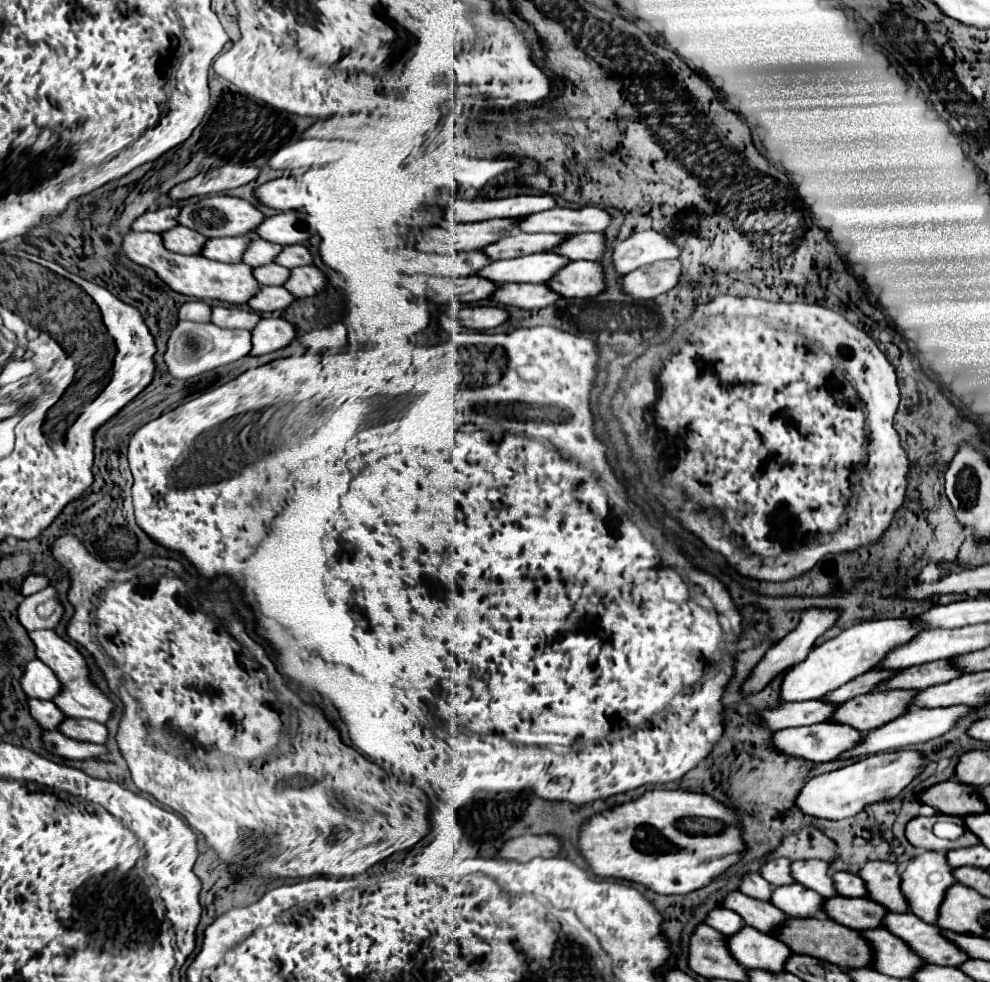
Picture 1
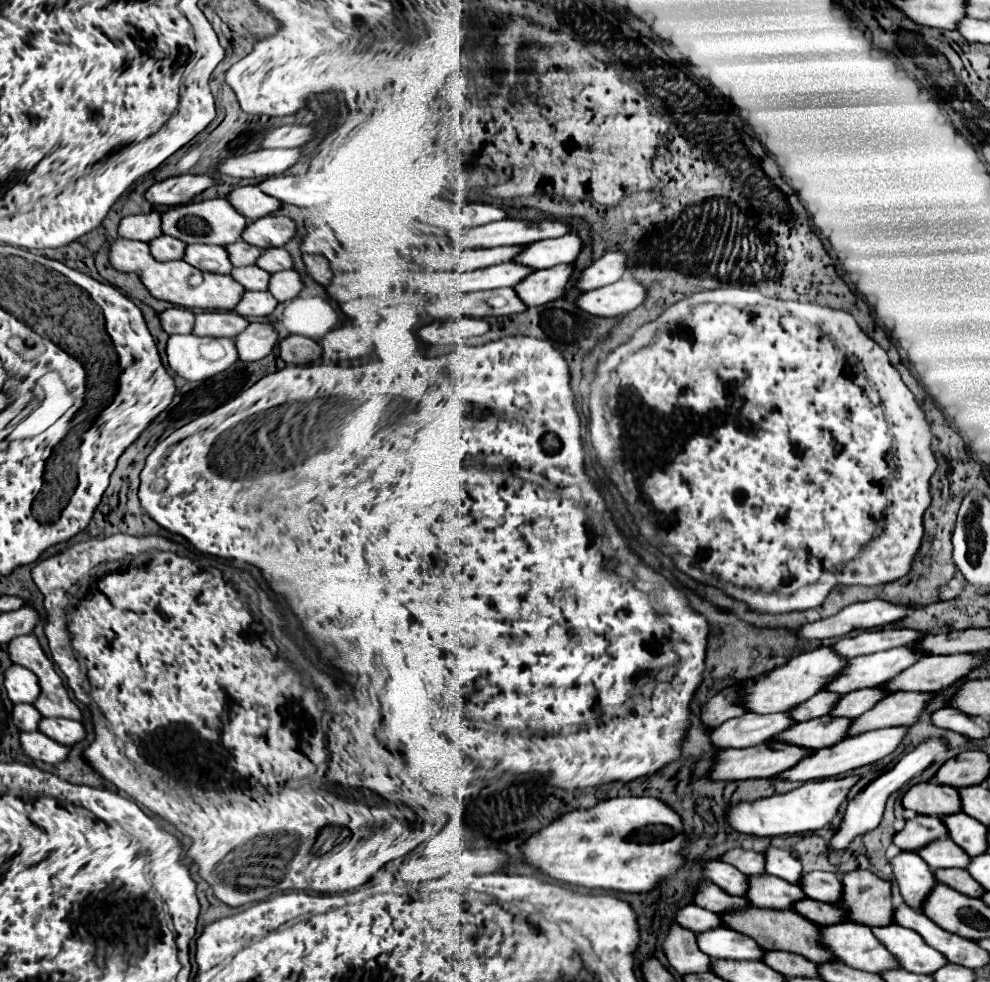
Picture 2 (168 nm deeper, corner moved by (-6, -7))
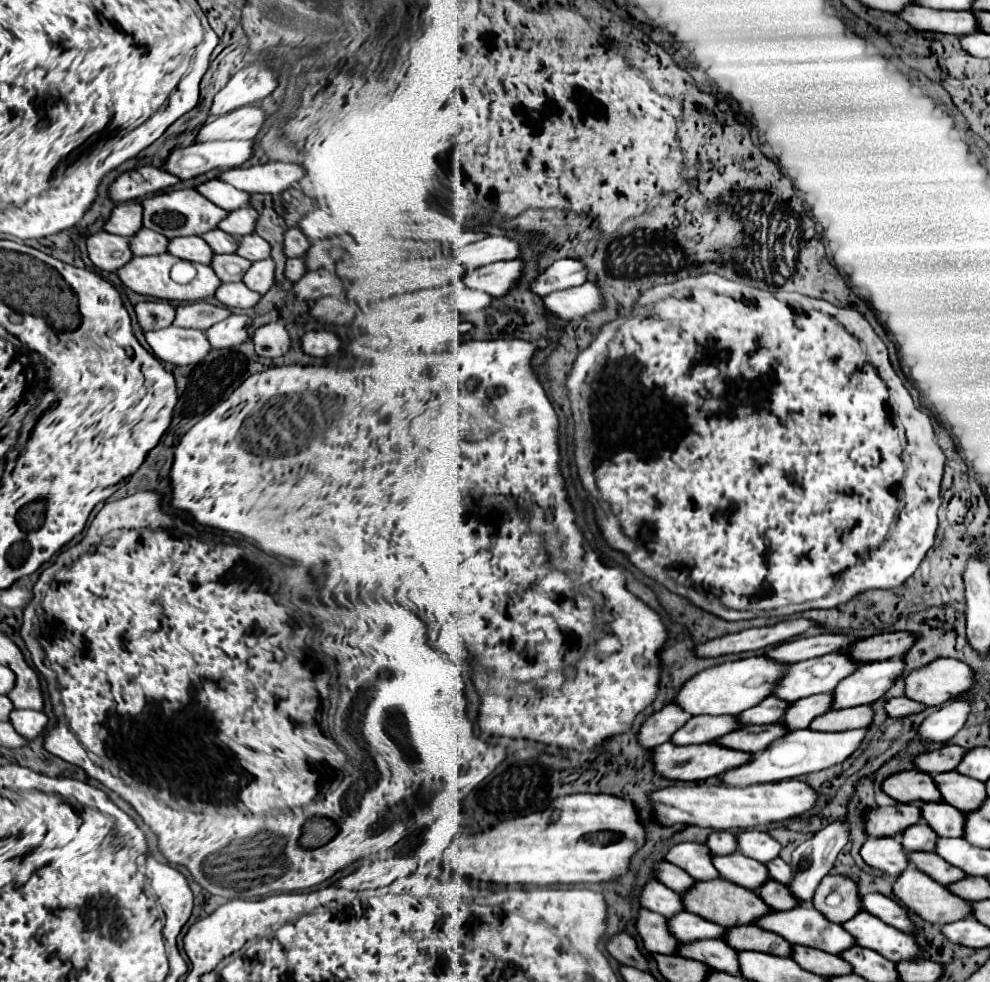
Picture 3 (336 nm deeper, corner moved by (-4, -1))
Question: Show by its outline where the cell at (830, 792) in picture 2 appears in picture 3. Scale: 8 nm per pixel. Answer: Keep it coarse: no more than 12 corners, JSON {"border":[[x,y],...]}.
{"border":[[800,780],[668,786],[666,826],[748,830],[802,816],[818,792]]}

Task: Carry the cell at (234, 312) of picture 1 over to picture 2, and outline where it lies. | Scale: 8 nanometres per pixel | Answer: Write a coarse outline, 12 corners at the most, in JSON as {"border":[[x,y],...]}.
{"border":[[194,312],[198,336],[232,338],[248,324],[236,312]]}

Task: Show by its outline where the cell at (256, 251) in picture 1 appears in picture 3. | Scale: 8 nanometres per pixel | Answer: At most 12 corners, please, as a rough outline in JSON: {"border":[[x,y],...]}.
{"border":[[222,230],[202,236],[216,254],[234,254],[240,238]]}

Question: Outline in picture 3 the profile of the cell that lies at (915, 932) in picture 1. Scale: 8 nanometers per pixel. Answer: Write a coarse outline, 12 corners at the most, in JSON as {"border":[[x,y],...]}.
{"border":[[868,912],[842,926],[858,946],[892,962],[916,960],[922,948]]}

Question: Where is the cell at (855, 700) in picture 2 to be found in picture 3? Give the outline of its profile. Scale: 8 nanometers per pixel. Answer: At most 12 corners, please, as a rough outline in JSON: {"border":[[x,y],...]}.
{"border":[[834,694],[796,700],[782,722],[808,728],[814,718],[832,710]]}

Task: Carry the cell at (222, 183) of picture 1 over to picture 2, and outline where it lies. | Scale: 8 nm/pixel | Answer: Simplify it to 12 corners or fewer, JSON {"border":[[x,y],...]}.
{"border":[[182,174],[144,192],[150,204],[188,204],[212,184],[210,176]]}

